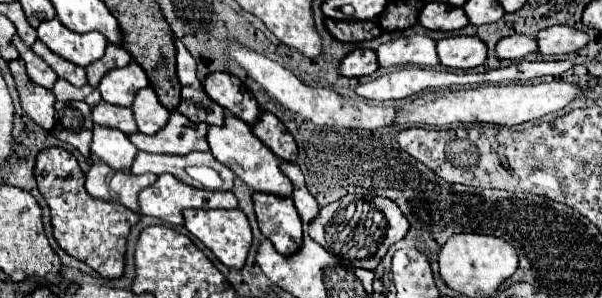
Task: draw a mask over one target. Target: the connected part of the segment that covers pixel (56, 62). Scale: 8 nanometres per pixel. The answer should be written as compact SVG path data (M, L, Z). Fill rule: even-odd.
M37 40L37 42L31 46L31 50L33 50L37 56L41 56L41 58L43 58L43 60L45 60L53 70L55 70L55 74L57 74L59 78L71 82L73 86L85 86L85 84L87 84L85 68L75 66L75 64L63 60L61 56L53 54L53 52L51 52L51 50L41 42L41 40Z

